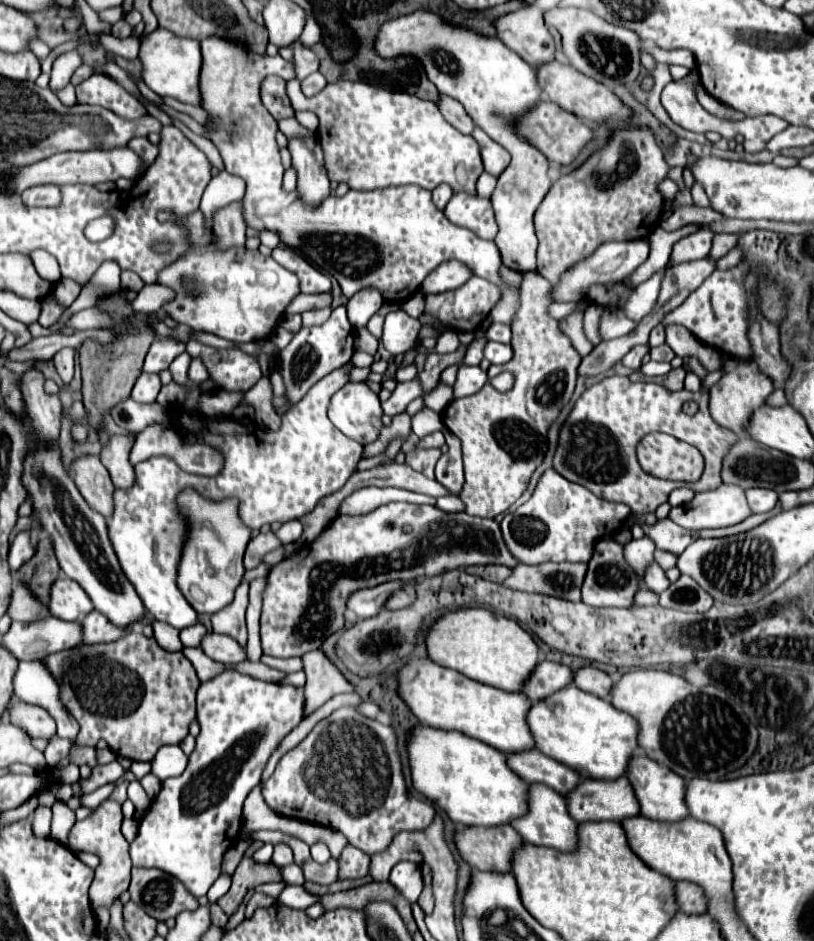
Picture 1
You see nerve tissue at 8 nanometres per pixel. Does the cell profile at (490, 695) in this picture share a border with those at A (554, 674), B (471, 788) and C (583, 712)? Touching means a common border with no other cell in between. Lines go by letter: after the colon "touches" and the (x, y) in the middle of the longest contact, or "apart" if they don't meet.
A: touches (525, 696)
B: touches (464, 734)
C: touches (528, 727)

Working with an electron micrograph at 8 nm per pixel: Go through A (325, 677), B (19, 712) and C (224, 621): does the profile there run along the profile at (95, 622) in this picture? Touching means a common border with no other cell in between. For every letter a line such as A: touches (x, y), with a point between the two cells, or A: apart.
A: apart
B: apart
C: apart

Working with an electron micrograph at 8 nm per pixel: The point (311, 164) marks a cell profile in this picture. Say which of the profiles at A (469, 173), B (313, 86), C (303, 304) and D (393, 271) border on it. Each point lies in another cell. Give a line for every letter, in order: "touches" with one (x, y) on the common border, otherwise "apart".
A: touches (323, 159)
B: apart
C: apart
D: touches (311, 205)

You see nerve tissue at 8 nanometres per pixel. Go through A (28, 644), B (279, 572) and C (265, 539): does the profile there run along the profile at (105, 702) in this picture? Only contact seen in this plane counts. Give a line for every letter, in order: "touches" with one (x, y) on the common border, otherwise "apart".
A: touches (60, 650)
B: apart
C: apart

